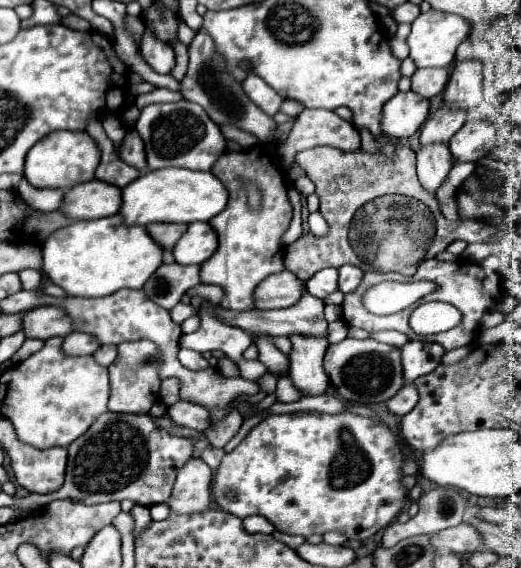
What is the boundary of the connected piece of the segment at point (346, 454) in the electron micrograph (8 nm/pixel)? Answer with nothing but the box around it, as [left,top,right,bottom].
[214,413,408,541]

